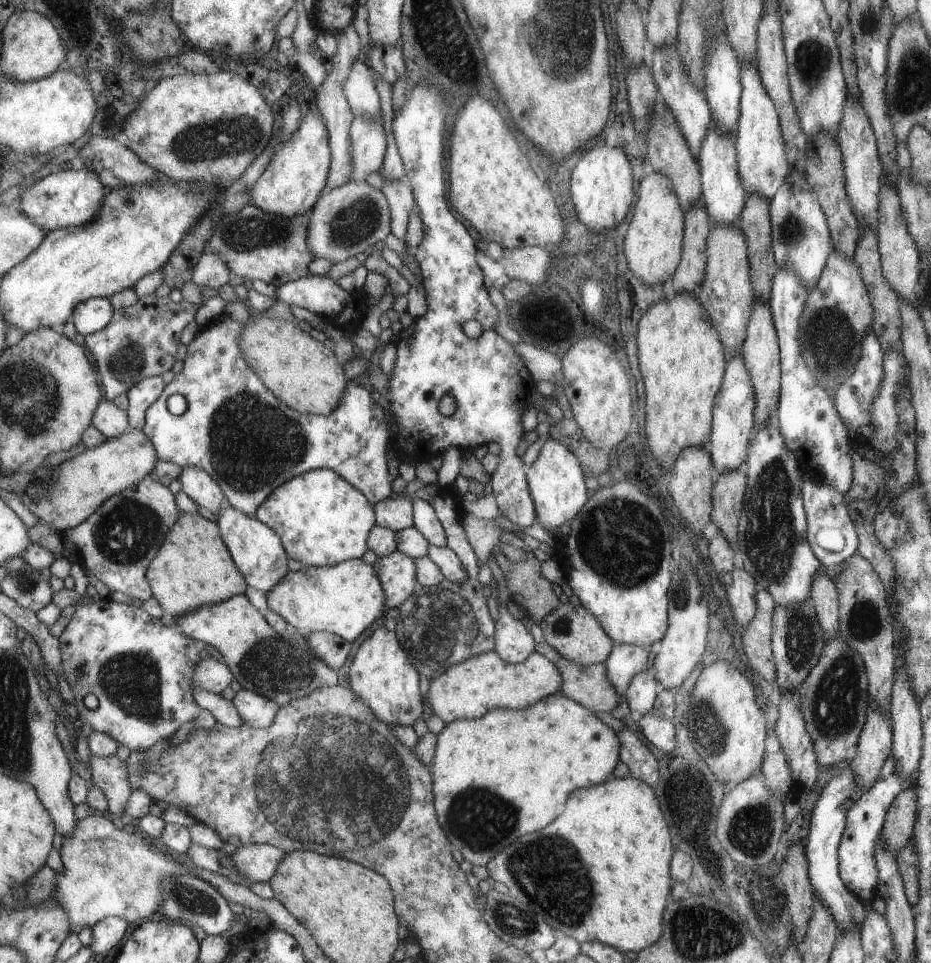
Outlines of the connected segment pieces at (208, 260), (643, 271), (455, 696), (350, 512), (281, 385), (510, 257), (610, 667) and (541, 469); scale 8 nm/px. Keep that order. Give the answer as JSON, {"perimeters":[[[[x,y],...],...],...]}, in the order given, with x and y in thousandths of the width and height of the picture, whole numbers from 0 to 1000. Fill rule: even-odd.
{"perimeters":[[[[229,263],[216,264],[215,271],[206,282],[205,291],[209,297],[215,299],[220,297],[231,302],[240,295],[252,292],[243,274]]],[[[710,179],[691,183],[686,189],[684,210],[680,214],[678,231],[671,241],[671,260],[673,260],[676,280],[680,282],[680,287],[697,297],[715,295],[730,275],[731,245],[734,245],[734,222],[721,187]]],[[[527,675],[493,687],[478,696],[473,703],[462,706],[458,729],[477,751],[484,751],[492,747],[517,746],[525,737],[534,735],[568,735],[581,725],[600,720],[604,710],[600,694],[580,679],[573,678],[557,688],[545,688]]],[[[351,486],[332,488],[313,496],[293,509],[272,537],[296,552],[310,580],[319,582],[329,589],[356,589],[376,580],[387,580],[395,571],[395,557],[404,545],[402,524],[381,505]]],[[[271,324],[261,339],[257,361],[262,375],[301,417],[319,429],[336,432],[353,432],[366,420],[374,404],[374,390],[366,386],[358,366],[345,355],[321,343],[318,335],[282,330],[276,324]]],[[[579,255],[540,259],[533,272],[540,277],[547,290],[562,291],[568,295],[579,295],[585,289],[585,278],[590,272],[590,258]]],[[[661,669],[657,678],[650,683],[649,690],[652,694],[654,708],[662,713],[666,723],[676,712],[676,706],[683,702],[684,698],[694,695],[696,679],[696,673],[693,670]]],[[[588,455],[579,466],[577,476],[565,489],[565,501],[570,519],[575,525],[577,542],[585,550],[595,550],[609,540],[619,537],[631,520],[631,507],[624,494],[623,478],[605,460]]]]}

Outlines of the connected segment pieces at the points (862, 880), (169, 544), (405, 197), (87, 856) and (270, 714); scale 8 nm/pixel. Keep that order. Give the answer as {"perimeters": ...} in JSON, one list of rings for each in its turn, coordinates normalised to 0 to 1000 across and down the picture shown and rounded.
{"perimeters":[[[[957,782],[946,795],[945,805],[933,816],[931,820],[926,821],[924,829],[916,835],[911,842],[910,853],[908,854],[907,866],[900,879],[901,884],[901,910],[905,914],[907,920],[923,934],[926,939],[936,938],[941,929],[940,920],[942,917],[942,903],[940,901],[940,870],[944,867],[950,856],[953,839],[957,836],[959,829],[968,822],[981,816],[982,810],[975,807],[973,810],[966,808],[966,802],[961,798],[961,789]]],[[[194,532],[179,557],[173,560],[171,573],[159,586],[159,609],[173,633],[186,643],[205,638],[216,629],[235,627],[255,617],[262,617],[262,597],[255,592],[237,558],[232,543],[212,533]]],[[[410,186],[409,198],[420,220],[420,243],[432,248],[437,243],[439,221],[446,217],[440,193],[431,187]]],[[[98,847],[86,852],[78,870],[69,870],[66,890],[69,909],[61,910],[61,924],[58,930],[74,947],[78,955],[78,969],[84,970],[93,964],[102,963],[117,952],[134,953],[143,958],[158,953],[176,940],[173,916],[182,910],[209,910],[212,903],[190,891],[182,891],[175,877],[169,871],[151,866],[139,866],[128,862],[113,847]]],[[[259,715],[251,721],[247,729],[252,733],[260,750],[272,756],[292,753],[298,737],[301,737],[292,726],[282,725],[264,715]]]]}

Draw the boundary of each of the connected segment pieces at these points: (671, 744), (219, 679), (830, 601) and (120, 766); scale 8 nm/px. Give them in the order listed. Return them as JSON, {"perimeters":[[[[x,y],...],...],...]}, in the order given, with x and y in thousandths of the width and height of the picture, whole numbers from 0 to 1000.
{"perimeters":[[[[698,740],[683,744],[682,747],[689,757],[689,762],[704,777],[712,781],[720,781],[726,775],[722,748],[712,748]]],[[[224,680],[216,684],[216,687],[212,687],[207,692],[207,698],[205,698],[207,718],[211,718],[212,714],[218,714],[222,719],[236,722],[244,712],[247,712],[248,707],[248,698],[244,692]]],[[[881,594],[875,597],[869,621],[885,655],[885,664],[893,663],[900,656],[900,618],[898,606],[890,596]]],[[[100,784],[96,801],[100,811],[116,829],[116,843],[130,849],[132,845],[134,846],[134,837],[139,835],[139,827],[143,822],[136,791],[128,789],[128,785],[106,787]]]]}

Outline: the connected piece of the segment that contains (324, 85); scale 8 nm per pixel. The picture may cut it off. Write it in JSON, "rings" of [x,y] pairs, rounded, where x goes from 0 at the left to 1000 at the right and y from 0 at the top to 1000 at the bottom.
{"rings":[[[371,28],[371,31],[360,35],[362,52],[352,62],[352,74],[345,87],[338,93],[339,113],[349,123],[353,135],[353,153],[357,154],[357,172],[353,177],[352,189],[349,189],[349,196],[345,204],[353,201],[356,197],[373,190],[377,182],[377,147],[375,146],[375,133],[378,130],[380,119],[377,117],[371,99],[367,94],[368,86],[375,77],[376,69],[380,60],[386,56],[386,39],[379,28]]]}

